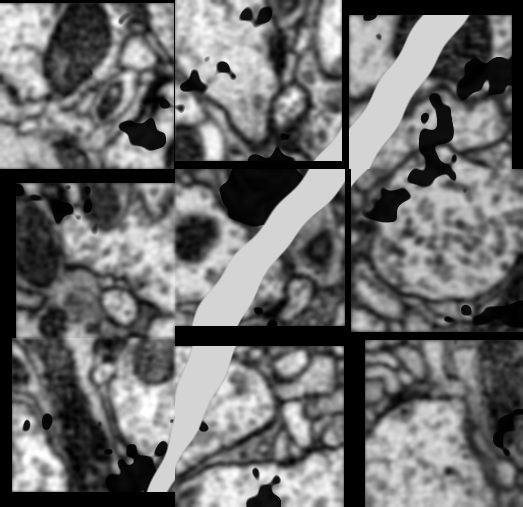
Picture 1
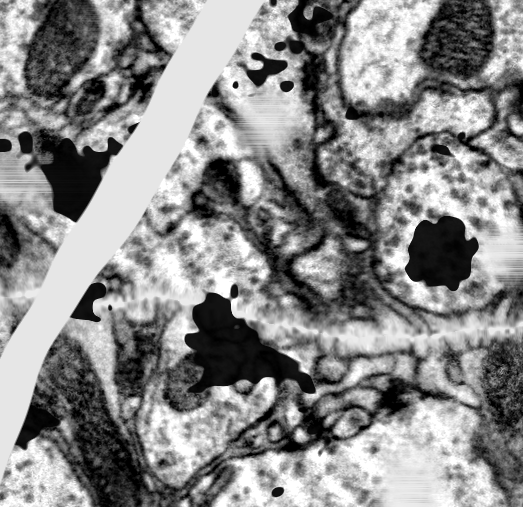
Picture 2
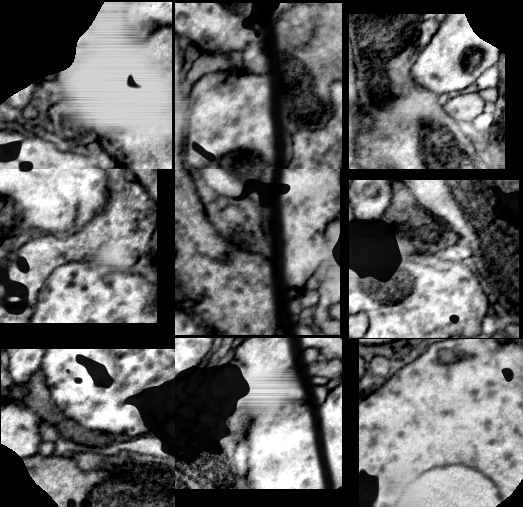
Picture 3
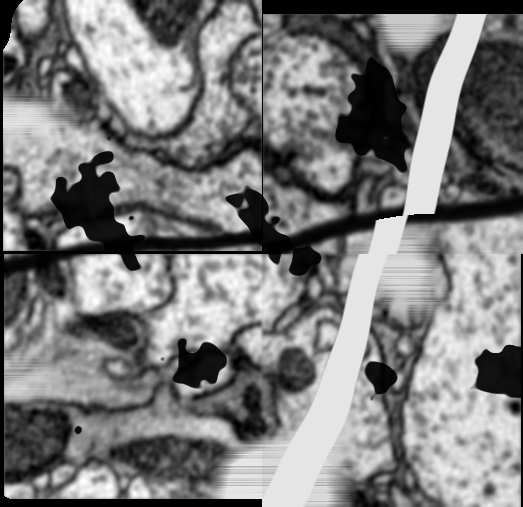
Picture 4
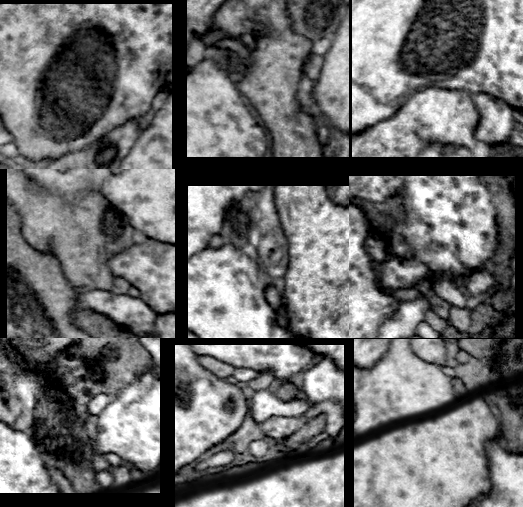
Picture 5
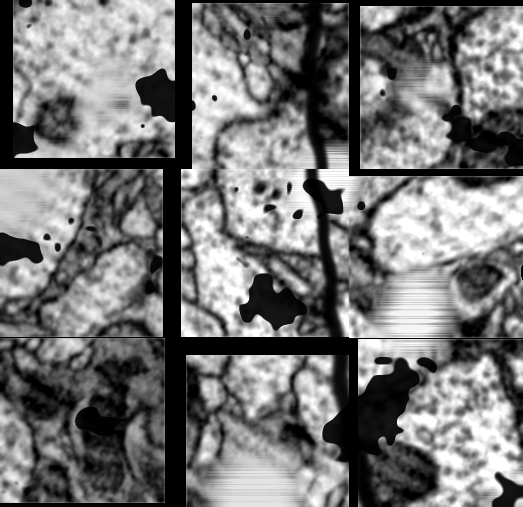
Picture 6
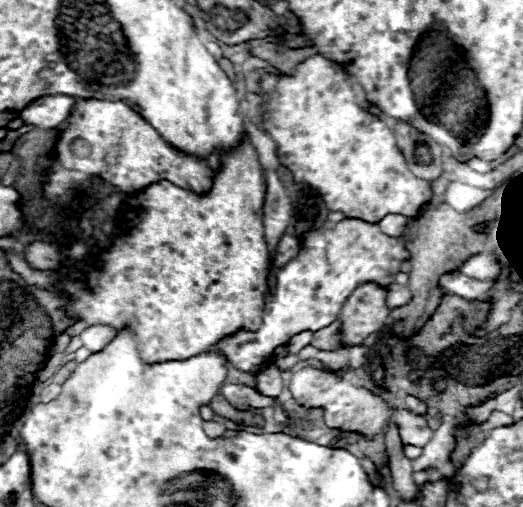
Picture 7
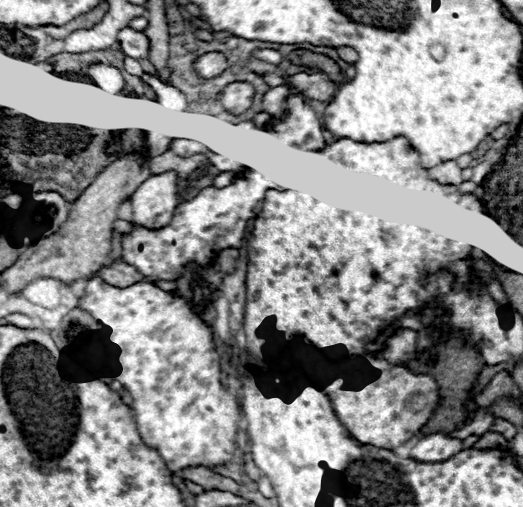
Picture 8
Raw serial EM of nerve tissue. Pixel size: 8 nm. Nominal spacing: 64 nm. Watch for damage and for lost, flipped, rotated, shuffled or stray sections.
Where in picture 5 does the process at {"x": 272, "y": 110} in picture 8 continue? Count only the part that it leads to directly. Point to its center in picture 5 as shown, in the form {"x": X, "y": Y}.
{"x": 263, "y": 405}

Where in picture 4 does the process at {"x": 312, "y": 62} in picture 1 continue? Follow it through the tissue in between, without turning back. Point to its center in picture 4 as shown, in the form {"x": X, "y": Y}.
{"x": 218, "y": 118}

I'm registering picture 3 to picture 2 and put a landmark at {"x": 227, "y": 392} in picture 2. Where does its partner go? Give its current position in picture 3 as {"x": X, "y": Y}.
{"x": 370, "y": 319}

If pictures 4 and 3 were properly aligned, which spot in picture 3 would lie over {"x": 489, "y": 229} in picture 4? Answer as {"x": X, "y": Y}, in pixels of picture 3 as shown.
{"x": 300, "y": 448}

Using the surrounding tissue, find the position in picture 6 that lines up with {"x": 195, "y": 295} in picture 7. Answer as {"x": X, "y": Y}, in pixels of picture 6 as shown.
{"x": 261, "y": 177}

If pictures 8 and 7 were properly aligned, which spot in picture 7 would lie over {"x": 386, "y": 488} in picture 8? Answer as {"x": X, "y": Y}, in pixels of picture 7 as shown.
{"x": 96, "y": 62}

